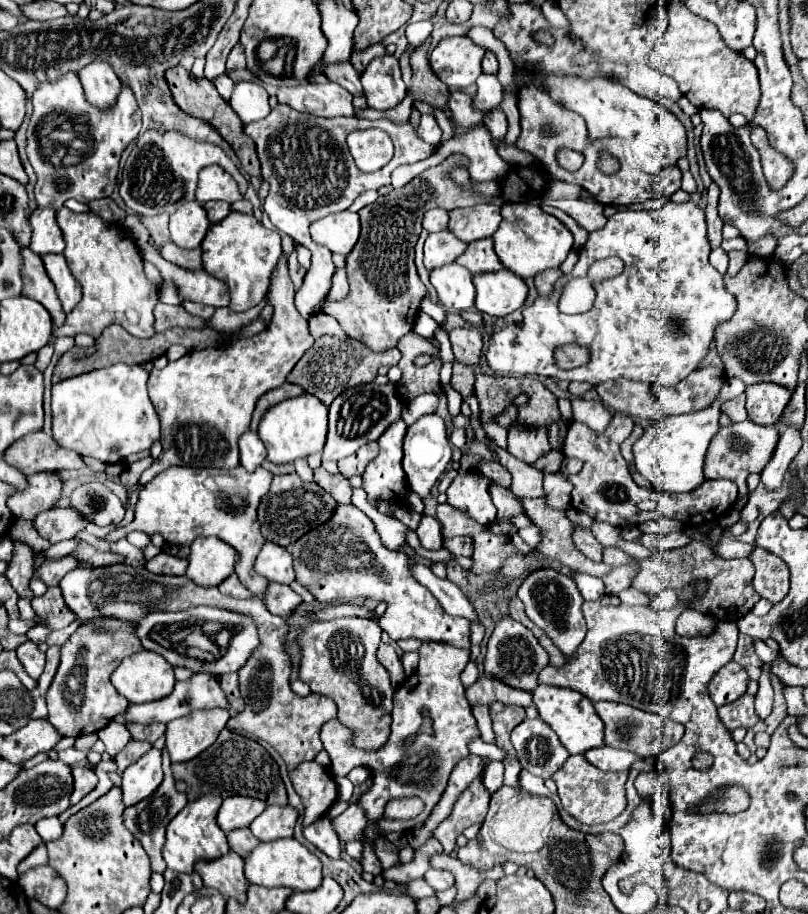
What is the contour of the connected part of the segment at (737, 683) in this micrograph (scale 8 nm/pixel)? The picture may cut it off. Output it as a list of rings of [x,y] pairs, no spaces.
[[[728,662],[712,680],[710,680],[710,698],[716,706],[730,704],[746,694],[748,674],[738,662]]]

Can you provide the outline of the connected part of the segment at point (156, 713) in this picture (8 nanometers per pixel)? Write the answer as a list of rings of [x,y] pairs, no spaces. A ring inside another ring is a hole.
[[[192,674],[190,680],[176,682],[174,692],[170,696],[164,696],[162,700],[156,700],[156,702],[132,704],[132,706],[128,706],[128,710],[124,714],[120,714],[114,720],[120,722],[120,724],[126,724],[128,720],[130,722],[140,722],[140,724],[152,724],[152,722],[164,722],[166,724],[166,722],[170,722],[174,718],[190,714],[192,710],[212,710],[212,708],[226,708],[226,710],[230,708],[228,698],[226,698],[224,690],[218,684],[218,678],[210,676],[210,674]]]

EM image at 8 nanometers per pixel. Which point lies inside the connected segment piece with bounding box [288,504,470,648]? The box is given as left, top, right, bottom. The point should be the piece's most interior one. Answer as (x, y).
(344, 560)

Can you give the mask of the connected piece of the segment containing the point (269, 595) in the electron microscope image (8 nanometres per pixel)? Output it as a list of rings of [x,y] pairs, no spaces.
[[[270,582],[268,590],[266,590],[266,596],[262,598],[262,602],[264,602],[264,606],[272,614],[278,614],[278,616],[286,618],[302,602],[302,598],[290,586]]]

